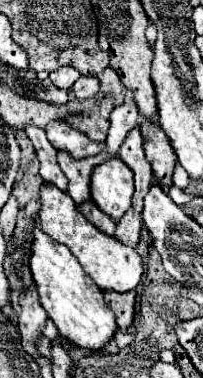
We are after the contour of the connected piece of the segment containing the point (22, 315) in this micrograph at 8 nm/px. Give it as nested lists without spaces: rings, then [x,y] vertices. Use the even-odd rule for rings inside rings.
[[[27,290],[19,296],[19,332],[23,338],[23,348],[33,356],[33,358],[43,358],[37,350],[39,338],[43,338],[43,328],[47,322],[47,312],[43,310],[37,290]]]

